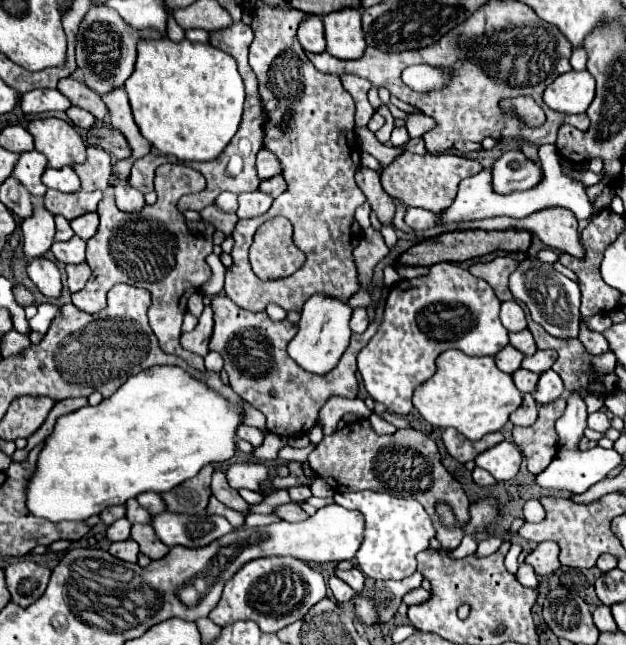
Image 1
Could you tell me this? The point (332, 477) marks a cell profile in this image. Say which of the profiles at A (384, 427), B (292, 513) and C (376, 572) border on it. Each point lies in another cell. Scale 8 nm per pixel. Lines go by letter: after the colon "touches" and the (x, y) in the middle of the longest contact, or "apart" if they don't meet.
A: touches (380, 433)
B: apart
C: touches (397, 496)

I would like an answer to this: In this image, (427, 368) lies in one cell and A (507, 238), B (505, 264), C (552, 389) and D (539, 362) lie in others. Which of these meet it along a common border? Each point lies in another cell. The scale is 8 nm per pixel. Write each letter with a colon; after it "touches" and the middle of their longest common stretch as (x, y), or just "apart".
A: touches (444, 261)
B: touches (487, 283)
C: apart
D: apart

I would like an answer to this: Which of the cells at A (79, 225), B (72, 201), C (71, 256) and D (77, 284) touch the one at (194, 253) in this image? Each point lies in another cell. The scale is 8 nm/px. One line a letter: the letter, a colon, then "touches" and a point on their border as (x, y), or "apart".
A: touches (98, 225)
B: touches (99, 201)
C: touches (85, 250)
D: touches (87, 278)

